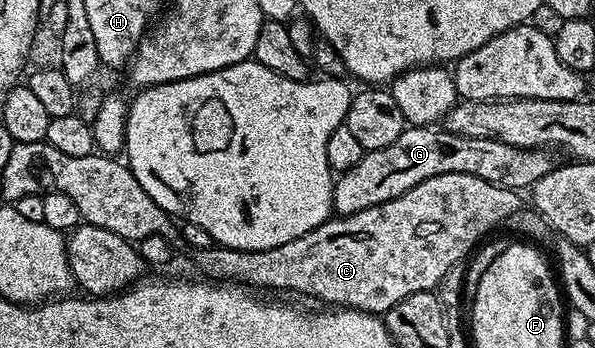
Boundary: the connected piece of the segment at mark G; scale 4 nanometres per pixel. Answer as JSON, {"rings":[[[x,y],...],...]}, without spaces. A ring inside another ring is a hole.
{"rings":[[[407,127],[393,143],[379,150],[366,150],[357,167],[349,167],[349,171],[335,177],[334,212],[348,217],[362,209],[397,199],[397,195],[417,187],[417,183],[425,183],[425,179],[450,173],[477,175],[477,179],[485,179],[506,189],[527,191],[537,183],[537,179],[549,175],[553,167],[551,157],[546,149],[522,149],[497,139],[473,139],[449,133],[443,127]]]}

